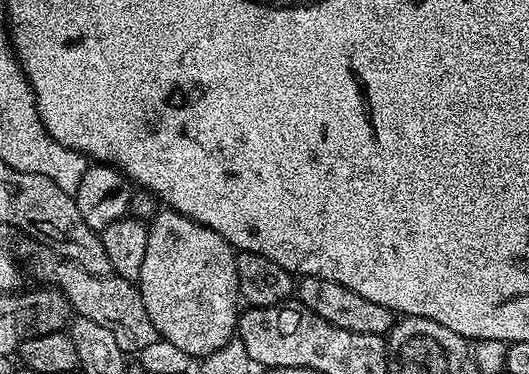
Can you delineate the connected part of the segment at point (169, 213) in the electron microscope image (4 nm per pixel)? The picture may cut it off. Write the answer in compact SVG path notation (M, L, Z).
M162 207L154 220L148 221L147 255L136 283L147 306L147 315L155 322L158 337L171 346L179 346L191 358L204 358L234 339L239 315L237 294L237 252L215 230L187 218L174 208Z

